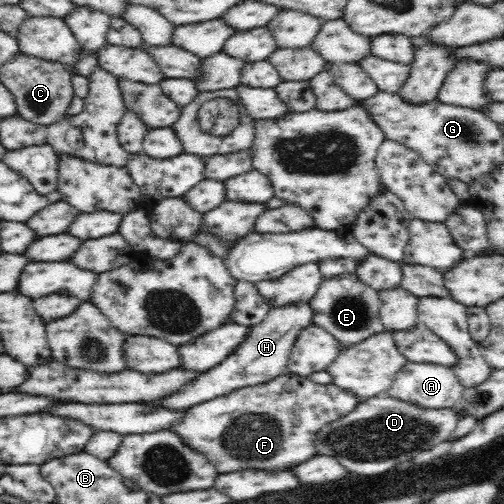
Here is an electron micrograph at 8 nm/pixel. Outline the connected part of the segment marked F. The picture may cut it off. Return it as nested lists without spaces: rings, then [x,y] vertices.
[[[286,373],[277,376],[273,381],[251,387],[244,387],[226,396],[219,396],[214,400],[202,402],[192,406],[184,418],[174,424],[168,431],[172,431],[192,450],[204,454],[220,474],[236,472],[236,470],[286,470],[298,466],[316,456],[314,446],[317,434],[331,422],[346,416],[356,408],[359,400],[354,393],[341,389],[332,383],[318,384],[308,377]]]

